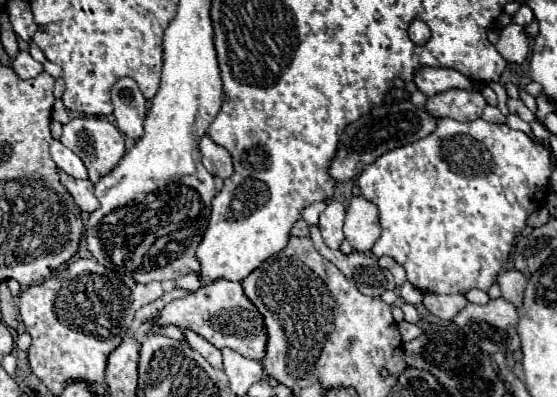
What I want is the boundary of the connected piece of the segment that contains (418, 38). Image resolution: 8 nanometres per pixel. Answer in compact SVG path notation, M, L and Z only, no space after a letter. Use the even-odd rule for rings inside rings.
M414 20L408 29L409 37L413 42L423 45L430 38L429 27L421 20Z

